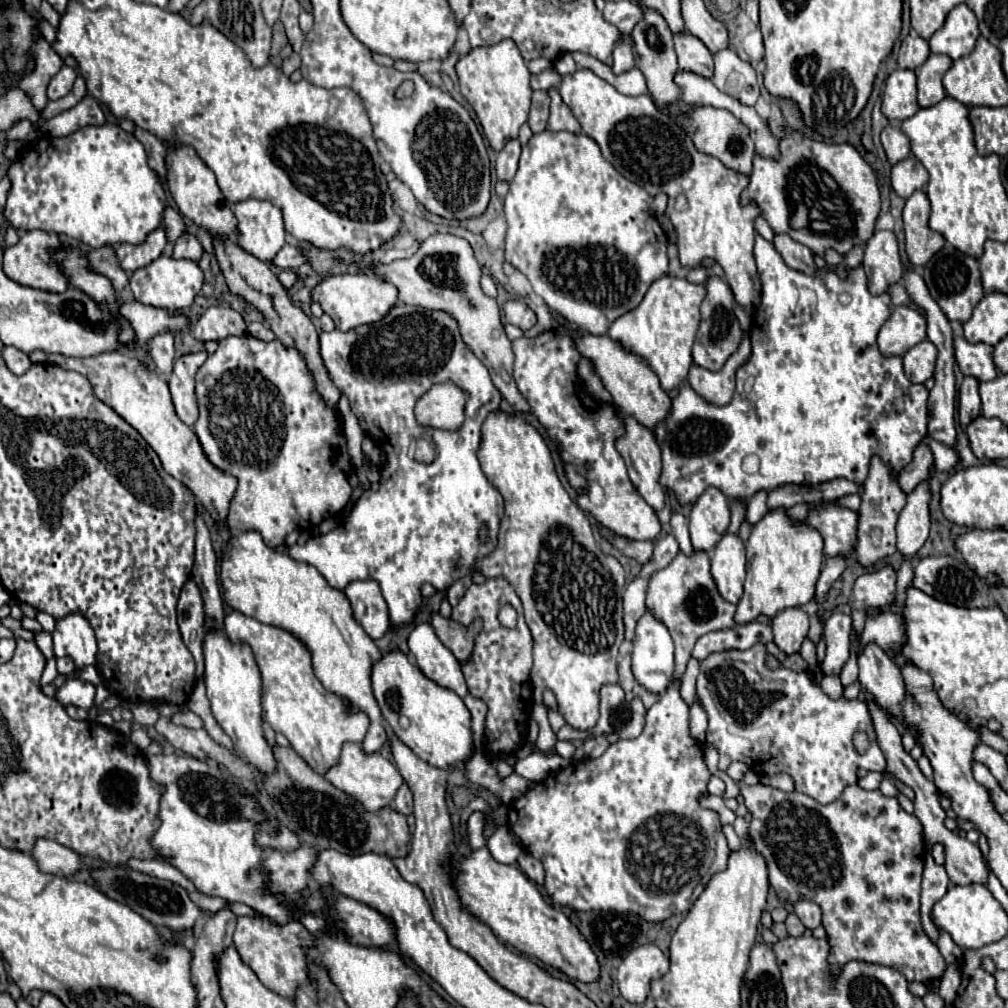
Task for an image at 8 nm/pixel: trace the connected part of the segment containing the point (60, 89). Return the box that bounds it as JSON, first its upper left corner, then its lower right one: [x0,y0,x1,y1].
[48,66,76,100]

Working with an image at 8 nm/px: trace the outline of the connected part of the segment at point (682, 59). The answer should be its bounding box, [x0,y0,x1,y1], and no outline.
[674,34,714,80]

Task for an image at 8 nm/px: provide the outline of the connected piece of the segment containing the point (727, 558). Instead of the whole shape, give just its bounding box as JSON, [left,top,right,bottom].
[710,534,746,604]

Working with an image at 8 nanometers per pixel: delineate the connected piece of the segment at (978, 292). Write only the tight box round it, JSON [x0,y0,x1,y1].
[924,246,982,322]

